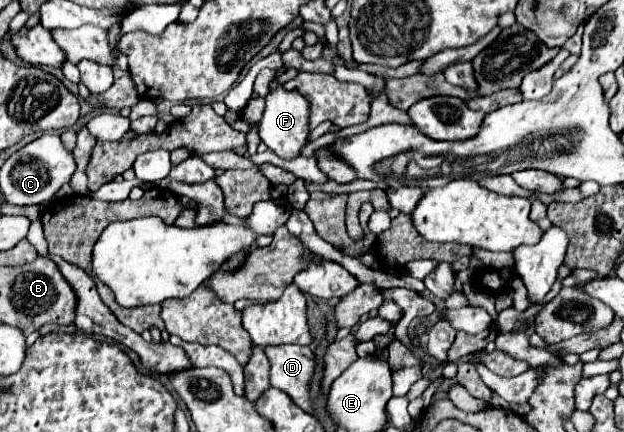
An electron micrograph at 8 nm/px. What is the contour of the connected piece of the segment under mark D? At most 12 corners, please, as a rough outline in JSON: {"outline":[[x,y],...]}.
{"outline":[[267,347],[271,387],[307,413],[315,355],[309,347]]}

